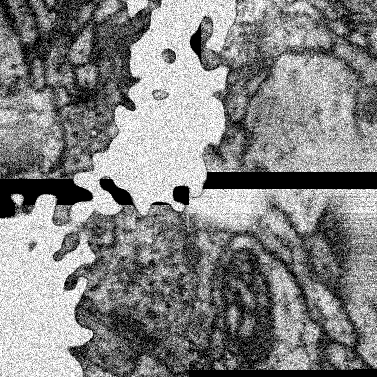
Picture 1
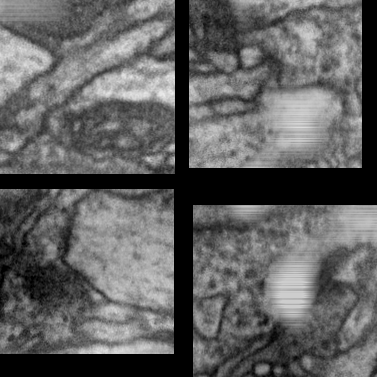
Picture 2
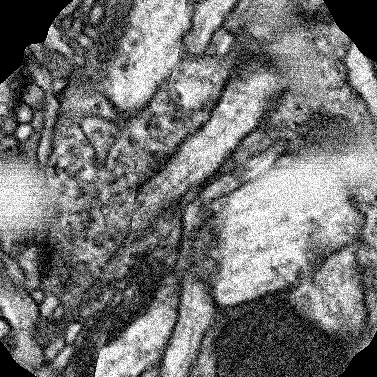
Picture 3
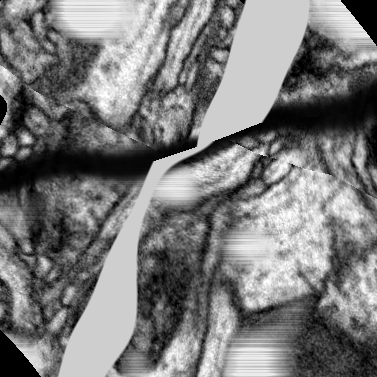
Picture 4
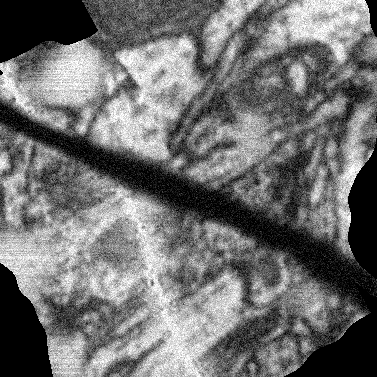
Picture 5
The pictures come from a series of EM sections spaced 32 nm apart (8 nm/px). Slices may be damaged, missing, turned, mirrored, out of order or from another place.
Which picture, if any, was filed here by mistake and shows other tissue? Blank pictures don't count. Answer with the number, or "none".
none

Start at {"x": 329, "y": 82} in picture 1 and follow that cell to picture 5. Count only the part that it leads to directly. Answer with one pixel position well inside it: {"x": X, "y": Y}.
{"x": 143, "y": 147}

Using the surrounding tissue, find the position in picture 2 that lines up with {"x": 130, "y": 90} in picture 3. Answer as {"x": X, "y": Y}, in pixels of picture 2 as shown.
{"x": 324, "y": 102}

